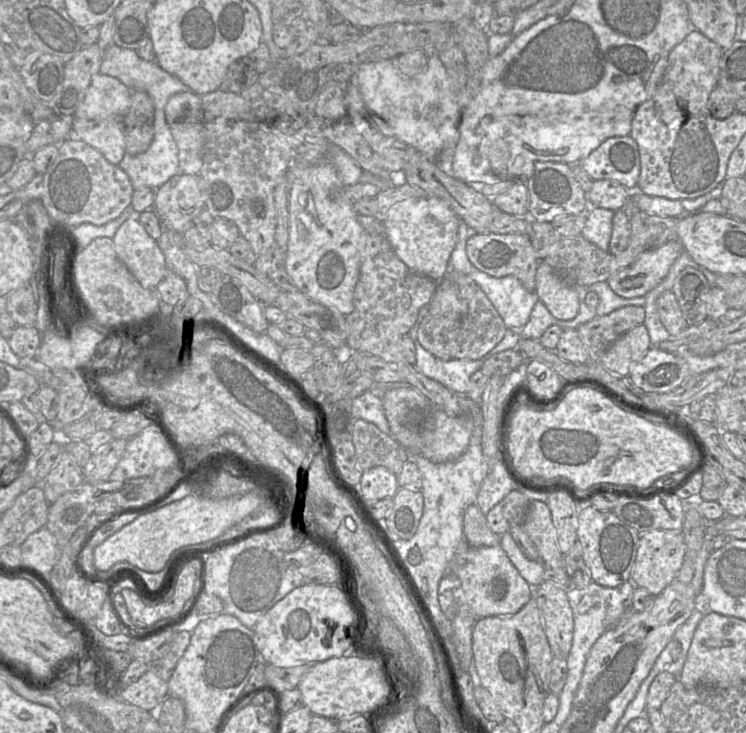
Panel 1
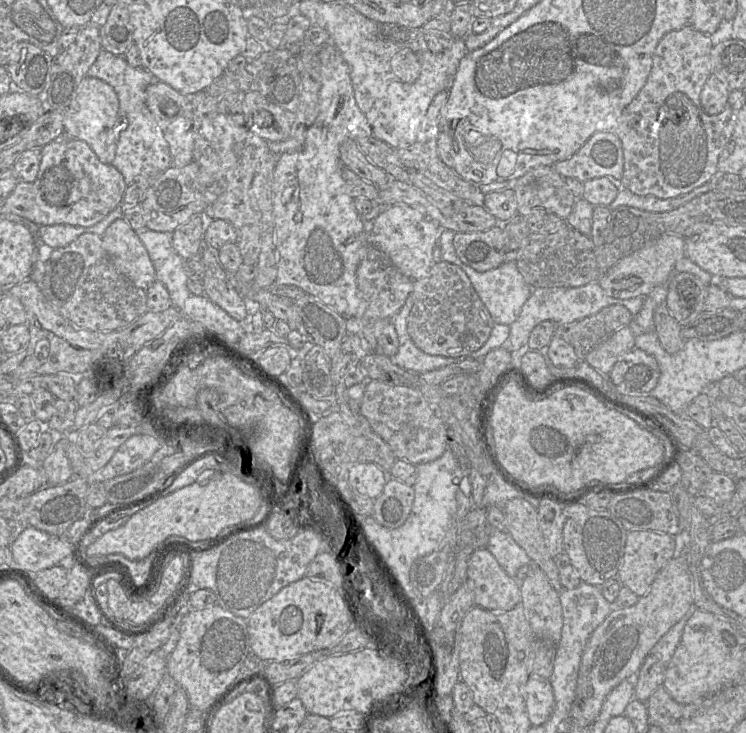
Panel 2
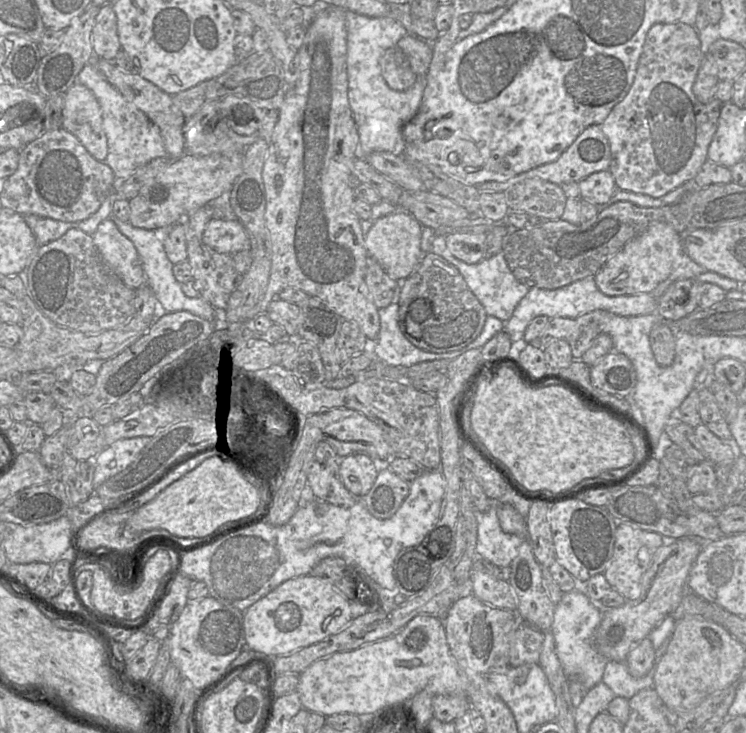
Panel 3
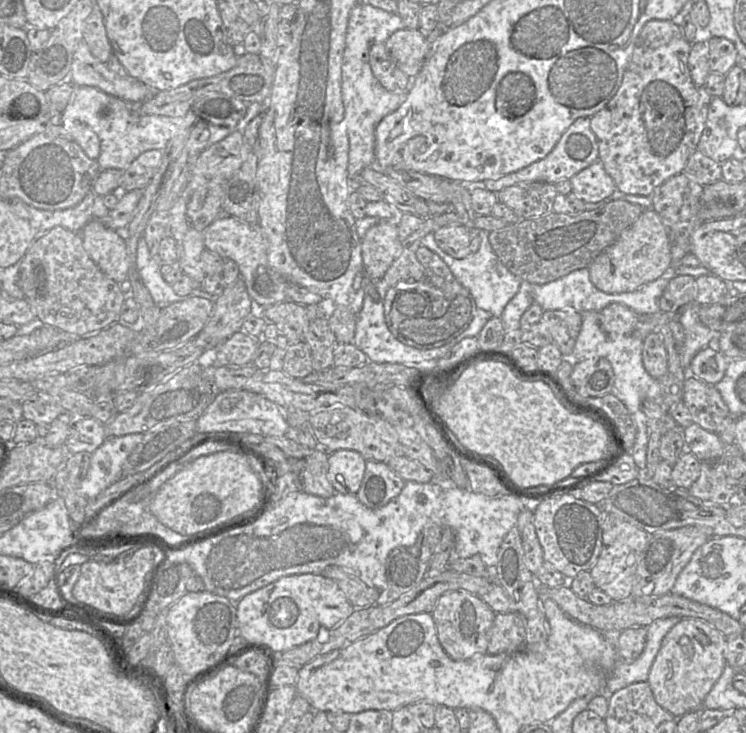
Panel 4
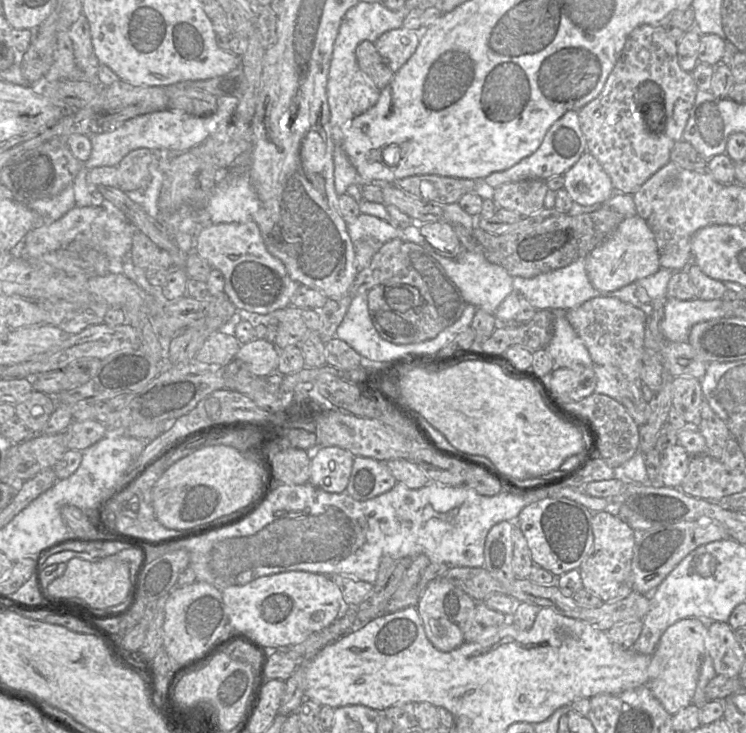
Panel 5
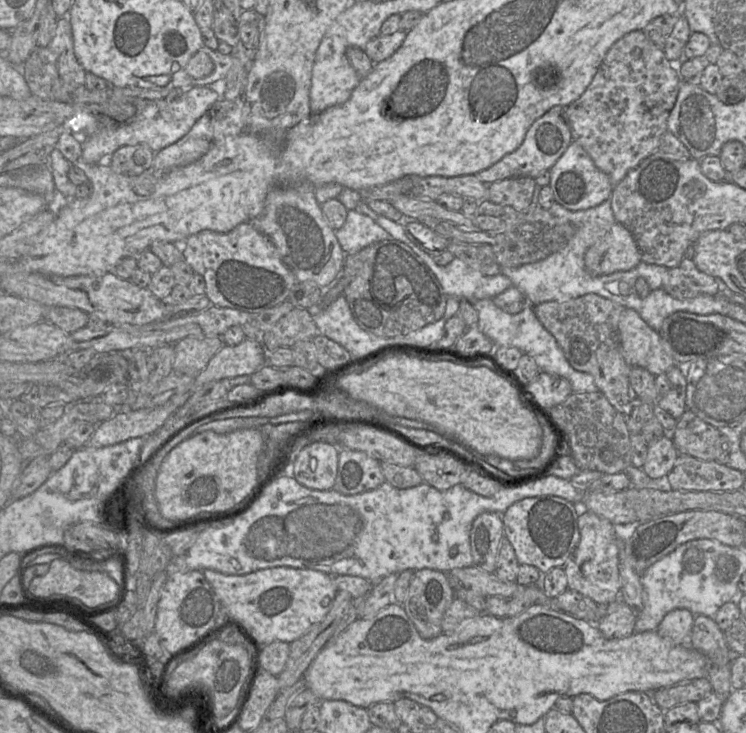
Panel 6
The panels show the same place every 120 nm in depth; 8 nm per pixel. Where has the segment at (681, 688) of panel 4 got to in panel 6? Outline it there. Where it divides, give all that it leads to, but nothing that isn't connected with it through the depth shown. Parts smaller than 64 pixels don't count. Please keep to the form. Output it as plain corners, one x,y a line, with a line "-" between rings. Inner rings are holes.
675,609
665,615
657,633
674,644
691,646
691,631
695,615
686,609

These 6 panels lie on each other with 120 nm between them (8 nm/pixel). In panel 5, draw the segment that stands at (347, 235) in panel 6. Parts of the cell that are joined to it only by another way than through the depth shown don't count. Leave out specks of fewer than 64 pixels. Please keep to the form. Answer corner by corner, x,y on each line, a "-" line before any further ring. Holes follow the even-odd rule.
362,213
352,223
347,224
347,230
353,244
363,239
373,239
383,244
398,237
398,230
388,222

